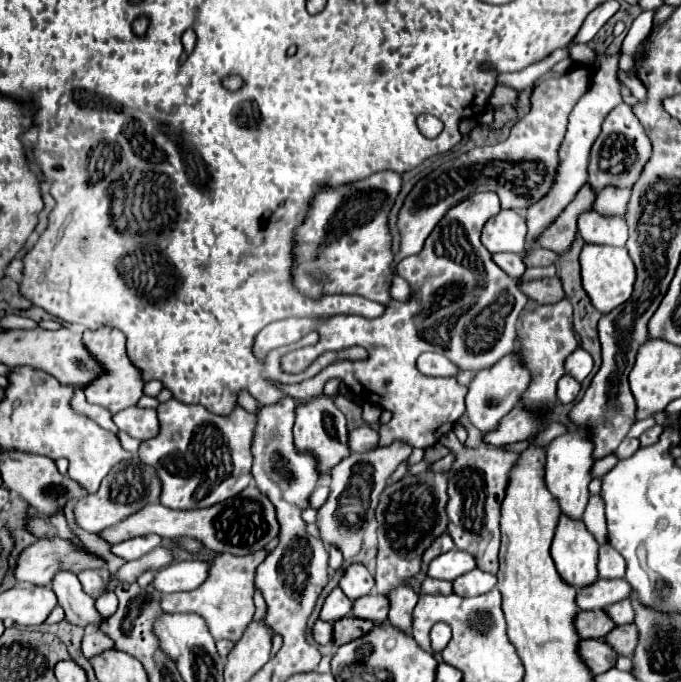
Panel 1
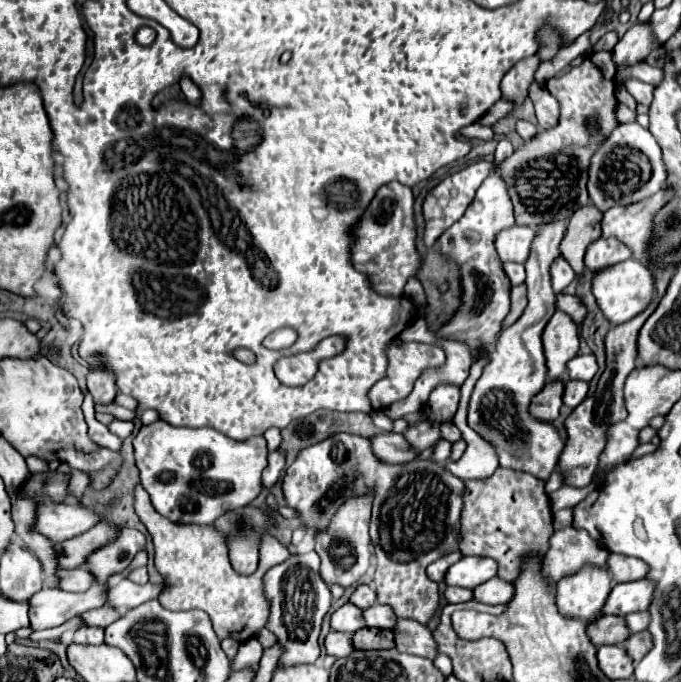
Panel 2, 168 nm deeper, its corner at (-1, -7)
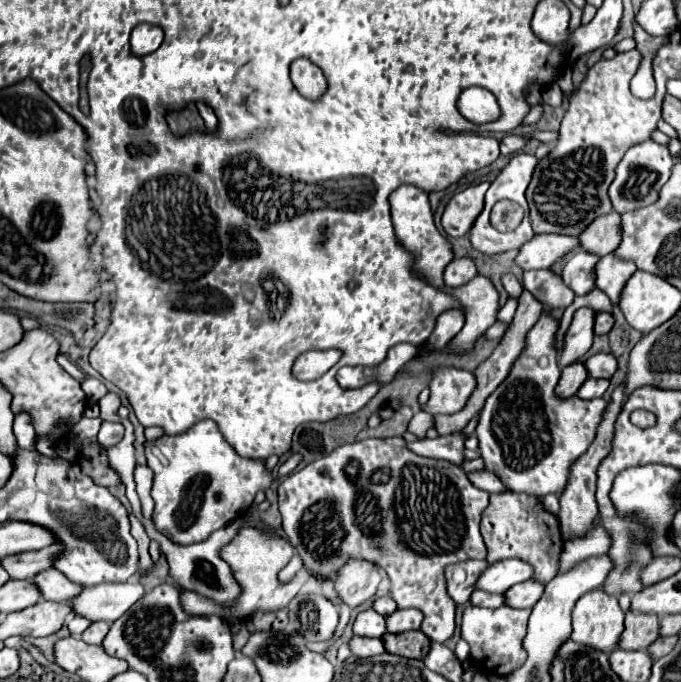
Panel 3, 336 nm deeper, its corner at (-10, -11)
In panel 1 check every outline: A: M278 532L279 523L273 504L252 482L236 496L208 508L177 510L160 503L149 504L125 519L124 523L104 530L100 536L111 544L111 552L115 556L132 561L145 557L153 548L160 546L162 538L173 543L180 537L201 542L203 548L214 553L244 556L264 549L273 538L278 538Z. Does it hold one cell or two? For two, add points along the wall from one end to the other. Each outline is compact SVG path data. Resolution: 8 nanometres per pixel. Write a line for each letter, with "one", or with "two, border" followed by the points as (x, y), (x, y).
A: two, border (161, 538), (156, 533), (149, 533), (137, 535), (129, 539), (122, 539), (111, 545)

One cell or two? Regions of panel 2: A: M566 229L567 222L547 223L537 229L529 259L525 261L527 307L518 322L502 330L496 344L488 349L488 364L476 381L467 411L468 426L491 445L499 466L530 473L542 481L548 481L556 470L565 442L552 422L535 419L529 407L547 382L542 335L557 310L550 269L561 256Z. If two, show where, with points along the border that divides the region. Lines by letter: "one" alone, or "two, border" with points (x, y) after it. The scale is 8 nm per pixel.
A: one

